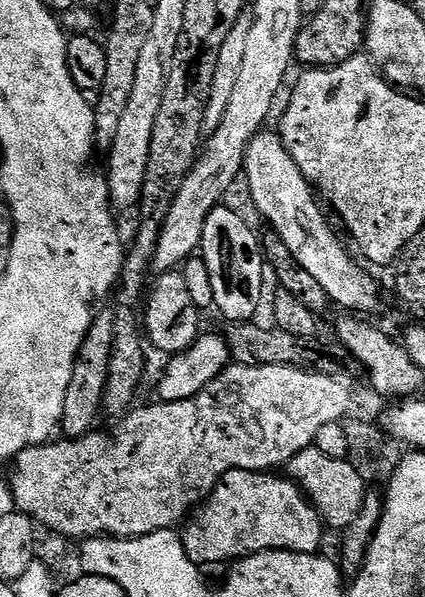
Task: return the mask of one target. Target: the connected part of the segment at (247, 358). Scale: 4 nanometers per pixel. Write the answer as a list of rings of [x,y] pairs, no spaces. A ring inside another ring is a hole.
[[[238,321],[227,332],[224,338],[228,343],[231,360],[244,366],[280,366],[291,365],[305,369],[317,369],[320,373],[337,374],[339,367],[348,359],[345,347],[338,343],[324,345],[317,336],[293,336],[287,328],[268,329],[256,325],[254,321]]]

